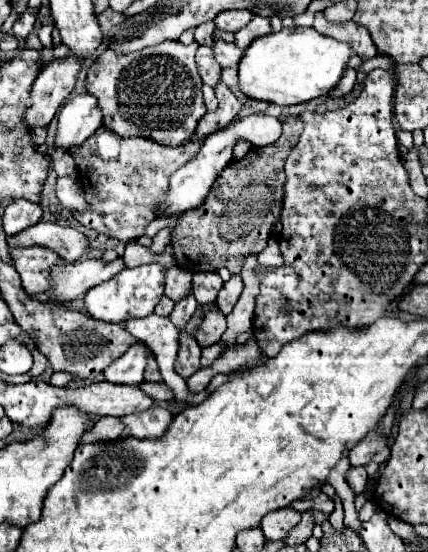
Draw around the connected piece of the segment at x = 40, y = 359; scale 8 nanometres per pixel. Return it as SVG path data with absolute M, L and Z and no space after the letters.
M33 348L33 352L35 352L35 364L33 364L33 368L29 370L29 372L25 372L25 374L21 374L21 378L17 376L17 380L33 380L33 378L37 378L43 370L45 370L45 366L47 366L47 358L37 350L37 348Z

